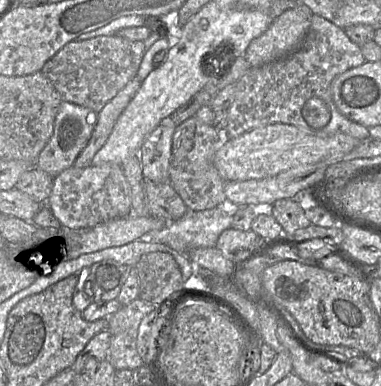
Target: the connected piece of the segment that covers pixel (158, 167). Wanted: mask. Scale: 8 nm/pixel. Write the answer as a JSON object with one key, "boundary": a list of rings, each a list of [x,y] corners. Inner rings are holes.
{"boundary":[[[166,117],[142,143],[139,156],[144,180],[169,182],[168,169],[176,127],[171,117]]]}

